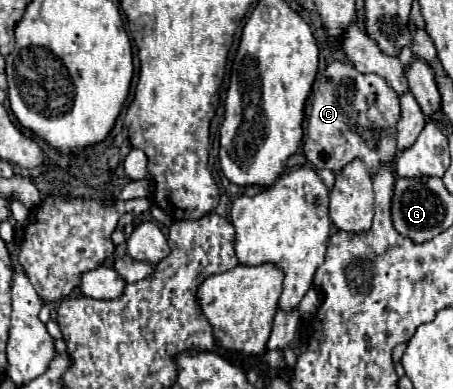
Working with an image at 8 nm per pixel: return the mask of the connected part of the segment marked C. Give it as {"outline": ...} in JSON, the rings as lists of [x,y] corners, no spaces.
{"outline":[[[334,61],[312,85],[312,95],[306,109],[304,155],[318,169],[330,169],[334,175],[342,173],[342,165],[362,159],[370,177],[378,175],[382,165],[392,167],[398,155],[396,125],[400,121],[400,95],[370,73],[358,73],[350,63]]]}

